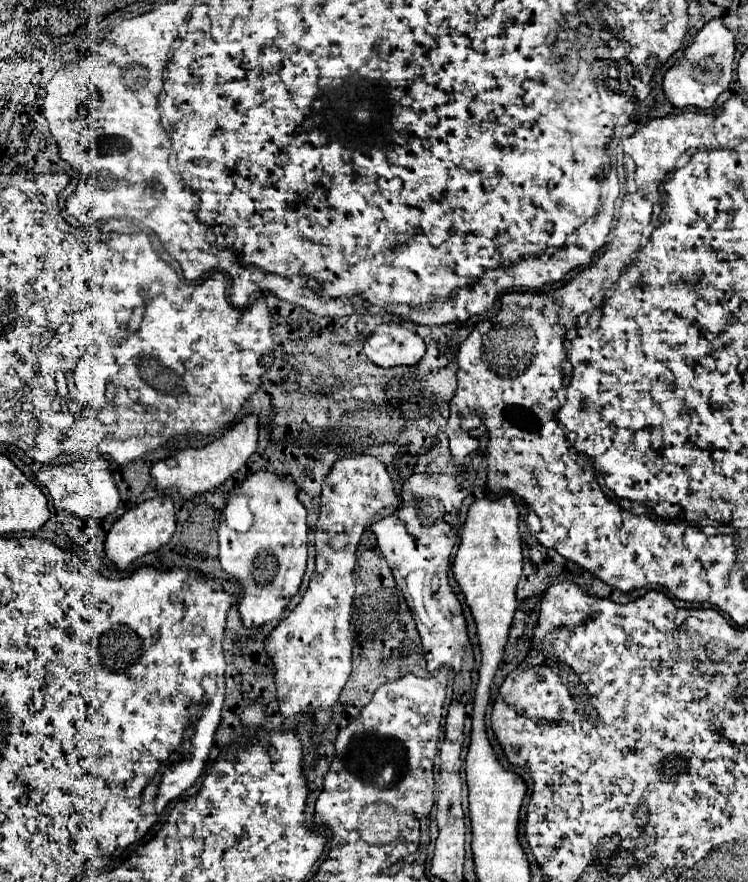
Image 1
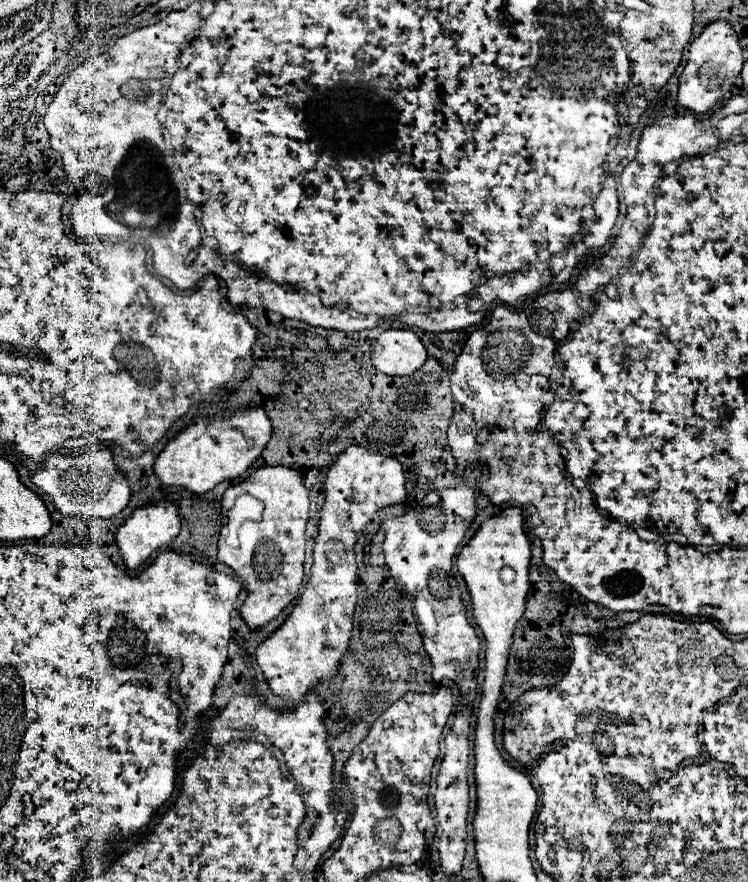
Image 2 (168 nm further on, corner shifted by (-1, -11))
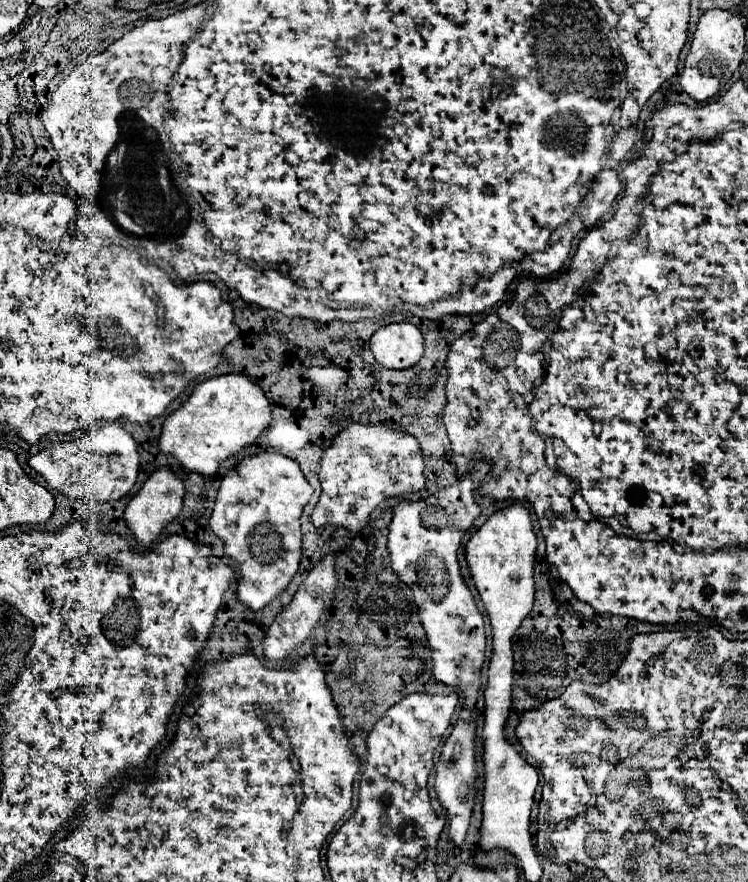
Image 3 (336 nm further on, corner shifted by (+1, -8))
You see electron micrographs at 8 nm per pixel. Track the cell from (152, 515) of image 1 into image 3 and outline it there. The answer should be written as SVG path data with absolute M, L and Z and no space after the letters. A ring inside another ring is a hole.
M161 467L157 469L141 487L141 491L129 501L129 505L125 507L123 519L125 525L129 527L129 531L133 533L135 541L139 547L151 547L157 537L161 535L161 531L179 515L181 505L183 505L183 481L179 477L175 477L169 467Z

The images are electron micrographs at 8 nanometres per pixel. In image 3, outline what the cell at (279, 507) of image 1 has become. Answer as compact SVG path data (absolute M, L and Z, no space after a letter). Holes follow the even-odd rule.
M275 453L249 455L237 465L235 471L223 477L209 525L213 533L225 543L225 555L239 563L241 579L237 587L237 597L249 609L259 611L269 605L287 589L289 581L297 573L301 561L299 517L311 495L313 487L307 483L299 465L293 459ZM239 501L255 501L255 507L251 511L241 511L235 519L229 519L227 505Z

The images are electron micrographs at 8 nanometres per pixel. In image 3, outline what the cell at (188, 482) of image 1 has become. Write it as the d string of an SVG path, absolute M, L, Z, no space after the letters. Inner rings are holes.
M221 375L207 379L195 387L187 403L171 413L163 423L159 449L173 455L183 471L211 477L223 459L253 445L257 437L271 425L271 405L263 391L243 375Z

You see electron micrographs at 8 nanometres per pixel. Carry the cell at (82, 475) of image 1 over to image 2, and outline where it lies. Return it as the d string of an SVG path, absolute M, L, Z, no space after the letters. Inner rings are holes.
M109 448L89 450L79 456L63 456L55 452L55 454L49 454L43 464L45 466L33 474L31 482L39 486L45 494L49 494L57 510L65 516L111 518L119 514L131 498L131 486L127 478L123 476L123 472L115 466L113 454Z

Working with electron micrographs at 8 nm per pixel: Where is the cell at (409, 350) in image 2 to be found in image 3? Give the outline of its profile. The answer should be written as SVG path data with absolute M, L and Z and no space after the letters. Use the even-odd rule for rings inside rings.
M391 323L373 333L371 351L387 369L409 369L423 355L423 337L413 323Z

